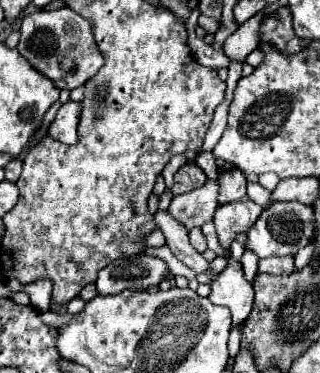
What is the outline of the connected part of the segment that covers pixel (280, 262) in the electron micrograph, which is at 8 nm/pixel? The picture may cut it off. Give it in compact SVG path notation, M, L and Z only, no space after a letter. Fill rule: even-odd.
M270 256L258 262L258 272L266 274L292 274L296 272L292 256Z

